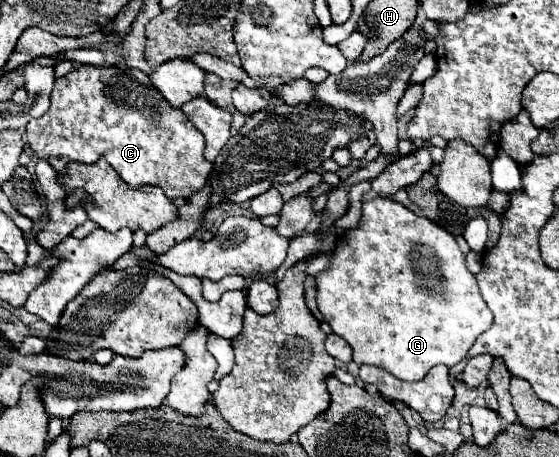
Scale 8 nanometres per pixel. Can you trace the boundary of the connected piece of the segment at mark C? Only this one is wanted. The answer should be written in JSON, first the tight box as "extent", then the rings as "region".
{"extent":[26,66,212,198],"region":[[[80,66],[72,72],[68,72],[66,76],[62,78],[56,78],[54,82],[54,90],[52,90],[52,96],[50,96],[52,104],[50,104],[50,110],[40,116],[40,118],[32,118],[28,124],[26,124],[26,140],[28,140],[28,146],[32,148],[34,156],[38,160],[44,160],[48,162],[58,174],[66,174],[66,166],[70,162],[82,162],[82,164],[94,164],[98,158],[106,158],[110,162],[110,166],[118,172],[118,176],[130,186],[130,188],[142,188],[142,186],[158,186],[162,188],[162,192],[168,196],[168,198],[188,198],[190,194],[194,194],[196,190],[200,190],[208,178],[208,174],[212,172],[212,164],[204,158],[204,136],[198,128],[194,128],[194,124],[186,118],[186,114],[180,110],[180,108],[172,108],[162,96],[160,92],[152,86],[148,74],[144,74],[142,70],[134,70],[134,68],[116,68],[116,66]]]}

